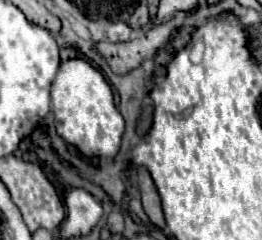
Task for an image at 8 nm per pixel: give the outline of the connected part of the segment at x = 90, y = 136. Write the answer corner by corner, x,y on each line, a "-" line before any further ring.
67,58
61,62
51,84
51,106
55,114
57,134
75,144
85,156
113,158
119,150
123,134
123,118
113,104
113,92
105,76
87,58

